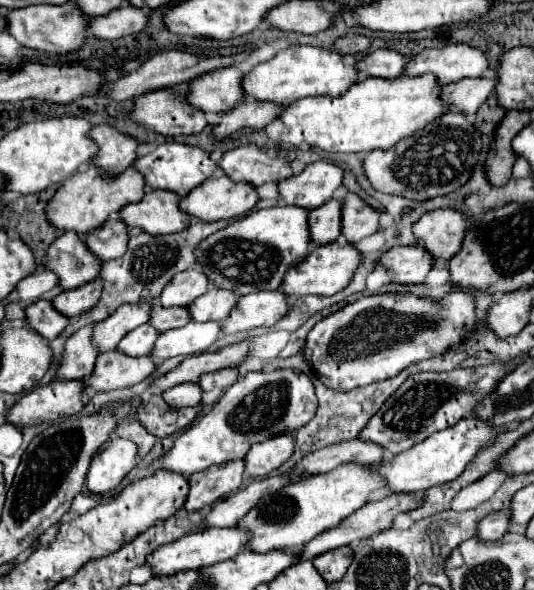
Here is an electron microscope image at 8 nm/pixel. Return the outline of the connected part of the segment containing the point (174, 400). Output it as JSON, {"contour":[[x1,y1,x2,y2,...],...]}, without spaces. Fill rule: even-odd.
{"contour":[[178,384,162,394,172,408,188,408,202,404,202,388,198,384]]}

